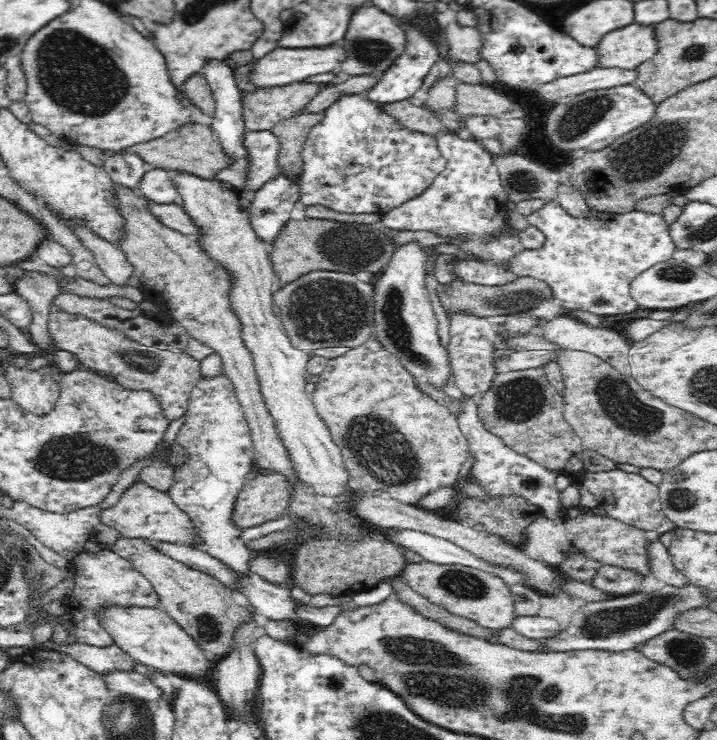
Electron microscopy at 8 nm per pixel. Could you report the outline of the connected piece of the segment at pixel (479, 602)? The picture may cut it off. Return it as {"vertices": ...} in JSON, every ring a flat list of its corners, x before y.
{"vertices":[[424,559,408,563,400,575,401,580,418,595,441,606,452,614,477,622,487,629,510,627,515,614,515,600,509,586,494,572,484,572,461,564,436,564]]}

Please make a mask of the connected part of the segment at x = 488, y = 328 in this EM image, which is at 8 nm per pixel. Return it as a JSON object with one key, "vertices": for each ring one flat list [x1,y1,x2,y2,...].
{"vertices":[[452,312,449,315,449,344,447,350,451,358,451,370,454,376,454,384,465,396,481,396,490,388,496,368,492,365,494,354,494,342,497,342,498,329,492,325,486,317,478,317,469,312]]}

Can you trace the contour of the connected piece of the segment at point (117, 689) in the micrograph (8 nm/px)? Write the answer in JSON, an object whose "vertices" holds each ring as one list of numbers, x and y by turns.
{"vertices":[[132,669,108,670,102,673,102,679,105,680,111,694,135,696,148,703,158,700,162,694,154,681]]}

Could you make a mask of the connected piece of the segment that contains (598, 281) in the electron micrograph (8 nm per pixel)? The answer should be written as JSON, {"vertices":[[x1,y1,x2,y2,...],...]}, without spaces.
{"vertices":[[556,200,547,201,542,208,526,216,529,224,545,234,545,244,536,250,524,250,509,260,508,270,517,278,533,276,544,280,554,290,554,298,570,310,587,310,598,316,616,316,638,310,639,304,629,291,630,283,641,272,655,264,672,260,675,245,670,236,669,224,658,213,632,211,624,214,592,210,589,216,567,213]]}

